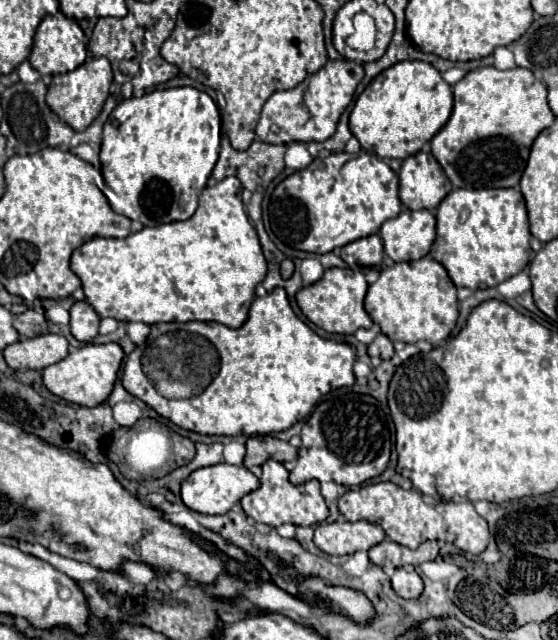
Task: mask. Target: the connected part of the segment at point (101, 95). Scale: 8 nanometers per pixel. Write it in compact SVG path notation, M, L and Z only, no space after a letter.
M90 56L76 70L66 72L66 74L58 74L58 76L52 78L52 84L48 86L46 102L52 108L52 112L56 112L60 116L60 120L64 120L68 126L72 126L74 130L84 130L102 112L104 102L110 96L110 92L108 92L110 84L112 84L110 62L106 58Z

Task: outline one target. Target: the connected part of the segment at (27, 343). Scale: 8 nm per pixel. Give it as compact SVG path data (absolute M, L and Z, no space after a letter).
M42 334L18 340L4 348L4 360L14 370L42 370L60 362L68 354L68 342L60 334Z

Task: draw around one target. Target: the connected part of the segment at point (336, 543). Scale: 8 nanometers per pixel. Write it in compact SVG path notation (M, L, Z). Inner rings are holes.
M339 519L338 522L322 522L314 530L314 544L332 556L354 554L358 550L370 550L372 546L386 540L386 534L378 524L358 520L349 522Z

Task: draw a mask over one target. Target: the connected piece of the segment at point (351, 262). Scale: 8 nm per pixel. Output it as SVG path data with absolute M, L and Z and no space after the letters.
M378 234L354 240L350 244L346 244L340 252L340 258L352 268L352 270L360 270L364 266L378 266L384 258L384 248L382 248L382 240Z

